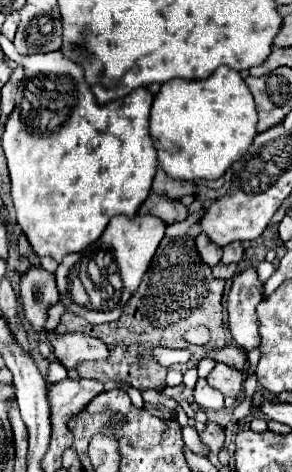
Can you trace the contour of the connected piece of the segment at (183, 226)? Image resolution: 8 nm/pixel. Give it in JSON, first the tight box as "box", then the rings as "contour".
{"box":[165,210,205,238],"contour":[[[201,210],[199,214],[190,214],[184,221],[175,223],[174,225],[168,225],[165,231],[165,236],[171,238],[177,238],[181,236],[185,236],[189,228],[197,223],[197,220],[201,218],[201,214],[203,214],[205,210]]]}

